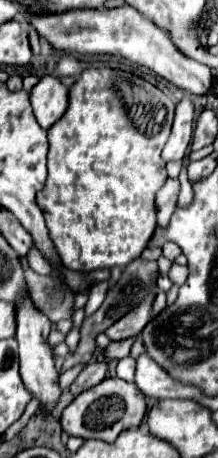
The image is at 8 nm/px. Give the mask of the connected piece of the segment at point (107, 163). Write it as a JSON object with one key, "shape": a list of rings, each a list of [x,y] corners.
{"shape":[[[86,69],[70,89],[68,111],[48,129],[48,181],[38,193],[50,237],[62,263],[72,271],[126,267],[140,257],[156,231],[154,195],[166,183],[166,163],[160,157],[174,119],[174,103],[152,83],[116,69]]]}

